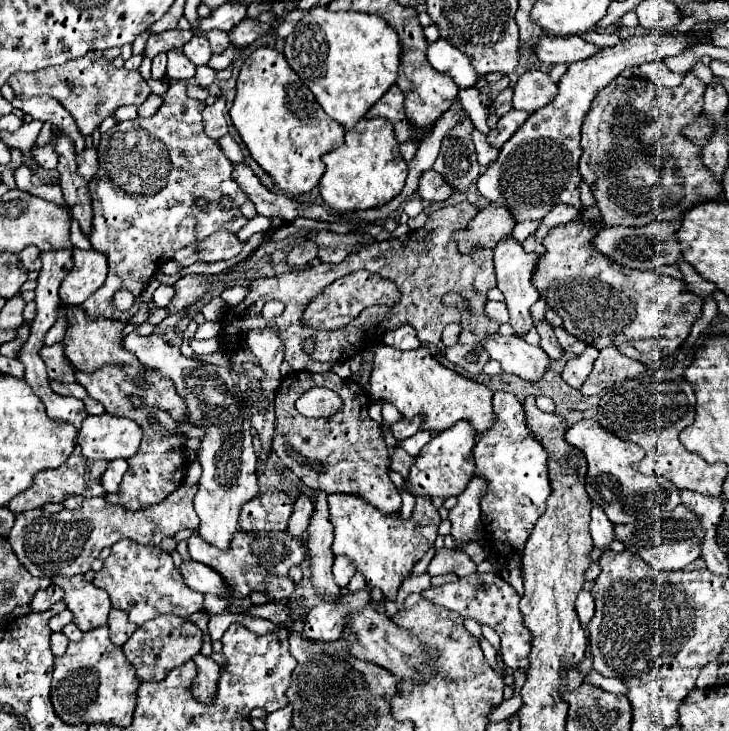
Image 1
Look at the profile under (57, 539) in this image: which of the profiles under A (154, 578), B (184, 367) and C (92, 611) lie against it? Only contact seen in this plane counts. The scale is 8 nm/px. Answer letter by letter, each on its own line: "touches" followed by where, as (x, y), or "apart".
A: touches (134, 542)
B: touches (194, 507)
C: touches (67, 576)

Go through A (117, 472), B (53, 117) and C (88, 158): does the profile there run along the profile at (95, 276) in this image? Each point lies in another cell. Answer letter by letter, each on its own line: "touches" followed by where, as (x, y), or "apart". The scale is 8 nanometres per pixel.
A: apart
B: apart
C: apart

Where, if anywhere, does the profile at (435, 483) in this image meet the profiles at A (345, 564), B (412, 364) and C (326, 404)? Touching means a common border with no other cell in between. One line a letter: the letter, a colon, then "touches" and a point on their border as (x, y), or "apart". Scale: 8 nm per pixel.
A: apart
B: touches (457, 422)
C: apart

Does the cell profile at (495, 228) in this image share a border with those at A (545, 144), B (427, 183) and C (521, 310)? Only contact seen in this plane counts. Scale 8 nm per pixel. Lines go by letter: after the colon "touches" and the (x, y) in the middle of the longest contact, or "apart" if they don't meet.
A: touches (506, 208)
B: apart
C: touches (500, 239)

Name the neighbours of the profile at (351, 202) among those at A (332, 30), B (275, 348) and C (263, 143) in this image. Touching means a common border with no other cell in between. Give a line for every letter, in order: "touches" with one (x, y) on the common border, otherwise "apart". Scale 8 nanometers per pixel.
A: touches (355, 124)
B: apart
C: touches (328, 152)

